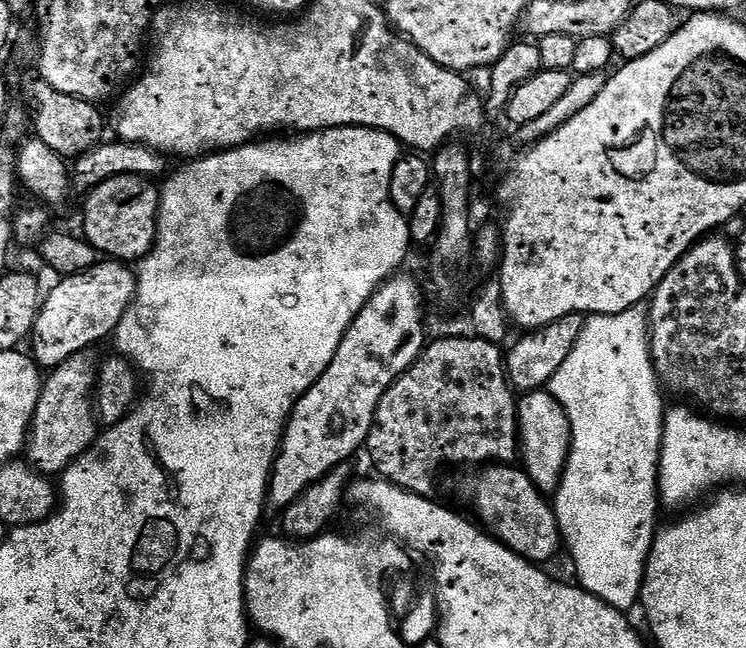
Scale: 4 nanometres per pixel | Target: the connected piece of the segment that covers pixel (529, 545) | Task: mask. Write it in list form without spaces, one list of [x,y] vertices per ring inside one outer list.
[[[484,466],[477,476],[472,476],[464,484],[464,496],[472,503],[474,511],[480,515],[479,523],[501,544],[516,552],[523,560],[537,566],[547,565],[547,560],[555,558],[562,552],[560,523],[556,521],[555,510],[549,497],[536,488],[528,474],[516,466]]]

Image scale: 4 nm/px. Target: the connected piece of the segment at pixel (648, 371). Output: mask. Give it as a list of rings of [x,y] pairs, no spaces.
[[[637,306],[626,310],[622,314],[613,316],[589,315],[584,322],[584,329],[570,352],[570,358],[562,364],[562,370],[554,374],[552,381],[547,384],[547,391],[560,400],[569,416],[572,427],[572,449],[568,456],[568,462],[564,468],[564,476],[560,485],[564,488],[564,508],[654,508],[661,511],[662,501],[658,495],[658,481],[660,478],[660,447],[664,437],[664,418],[666,415],[666,403],[660,397],[662,385],[658,379],[658,368],[654,363],[654,352],[648,349],[648,316],[643,307]]]

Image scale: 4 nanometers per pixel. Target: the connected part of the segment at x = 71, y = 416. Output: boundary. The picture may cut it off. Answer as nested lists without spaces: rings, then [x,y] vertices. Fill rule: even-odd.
[[[80,352],[43,377],[38,406],[26,441],[27,463],[42,476],[59,477],[96,443],[98,421],[94,393],[98,364],[90,357],[88,352]]]

